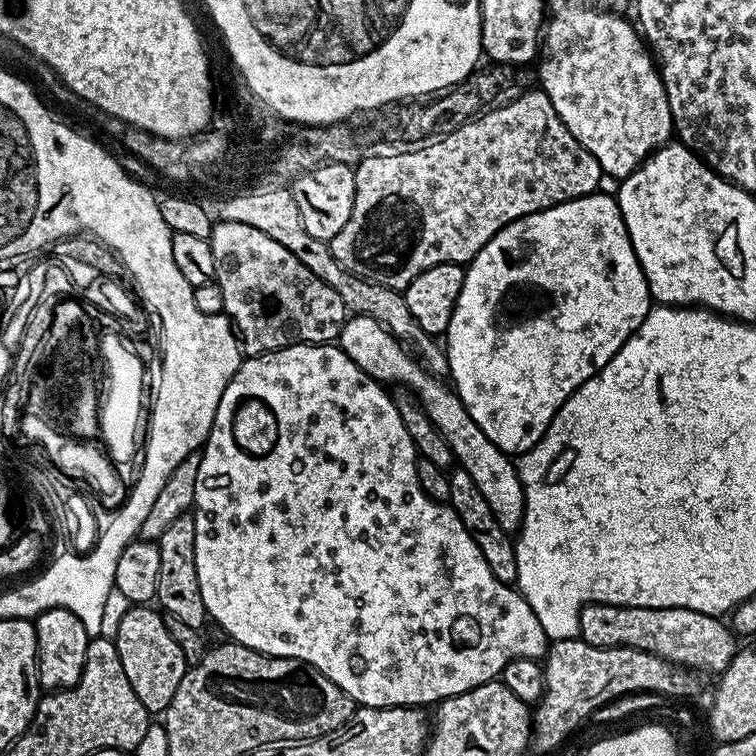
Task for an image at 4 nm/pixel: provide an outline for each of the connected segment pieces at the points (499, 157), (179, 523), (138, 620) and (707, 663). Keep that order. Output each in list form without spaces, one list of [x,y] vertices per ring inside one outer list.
[[[535,91],[524,92],[509,104],[493,106],[475,120],[463,121],[454,134],[446,134],[434,146],[386,158],[366,158],[355,165],[354,210],[350,210],[346,226],[328,241],[334,258],[346,270],[370,282],[403,290],[422,270],[430,270],[430,266],[467,265],[498,230],[526,214],[593,195],[600,187],[602,175],[594,154],[587,152],[578,138],[566,130],[547,94]]]
[[[186,511],[174,518],[174,522],[170,522],[169,528],[160,535],[158,590],[155,603],[167,615],[179,618],[185,626],[203,629],[209,623],[209,619],[206,602],[202,602],[202,590],[198,590],[198,566],[194,566],[195,533],[194,515],[191,511]]]
[[[128,606],[125,609],[114,633],[118,658],[122,658],[122,670],[126,670],[126,678],[130,678],[134,694],[138,694],[138,702],[146,706],[149,714],[162,714],[170,706],[170,698],[174,698],[178,682],[182,682],[190,666],[178,642],[170,638],[164,616],[155,607]]]
[[[613,604],[585,606],[580,615],[579,639],[585,640],[590,646],[646,650],[650,654],[669,660],[671,664],[678,664],[681,668],[690,668],[701,674],[724,672],[726,666],[730,666],[738,647],[737,637],[721,617],[698,614],[694,610],[682,610],[681,608],[623,608]]]

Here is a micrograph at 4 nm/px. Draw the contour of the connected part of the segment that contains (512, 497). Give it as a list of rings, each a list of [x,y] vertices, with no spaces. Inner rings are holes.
[[[349,315],[340,330],[338,347],[362,371],[379,380],[381,384],[399,386],[416,395],[430,422],[434,422],[434,426],[440,431],[442,438],[446,438],[450,450],[456,455],[456,464],[467,470],[470,478],[474,478],[478,490],[482,490],[482,498],[490,502],[490,510],[494,513],[498,526],[502,526],[502,530],[509,534],[519,533],[524,517],[524,491],[519,467],[509,453],[494,446],[494,442],[490,442],[490,438],[482,434],[478,422],[470,418],[466,406],[455,391],[443,379],[433,376],[405,345],[394,339],[377,320],[369,316]]]

